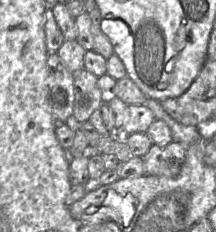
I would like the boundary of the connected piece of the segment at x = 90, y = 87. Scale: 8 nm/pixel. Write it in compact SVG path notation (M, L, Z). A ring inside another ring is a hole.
M86 69L73 73L74 78L74 109L73 124L89 121L93 112L102 104L98 77Z

